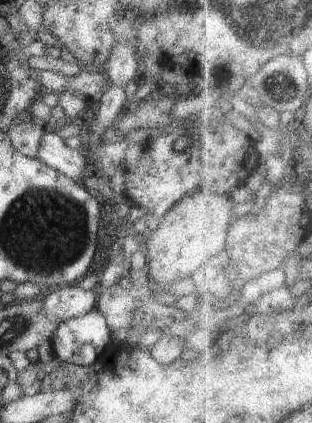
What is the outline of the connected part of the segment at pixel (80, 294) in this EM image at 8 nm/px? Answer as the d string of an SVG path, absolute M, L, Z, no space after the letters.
M78 285L60 286L43 300L42 312L61 322L80 318L96 308L98 299L94 291L85 291Z

